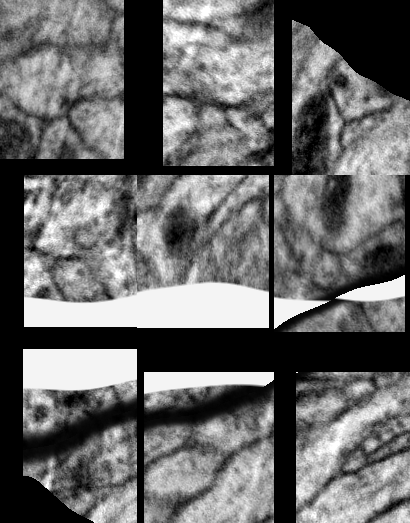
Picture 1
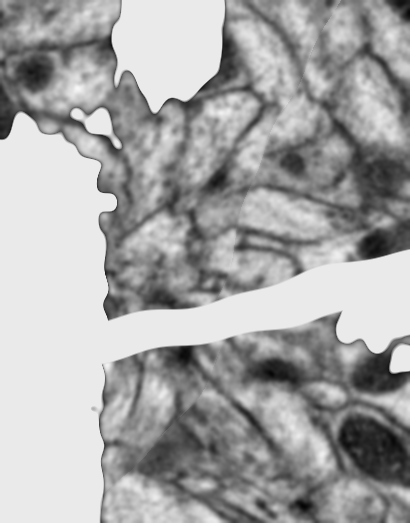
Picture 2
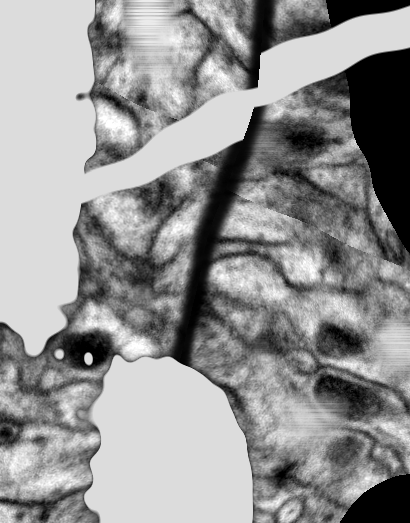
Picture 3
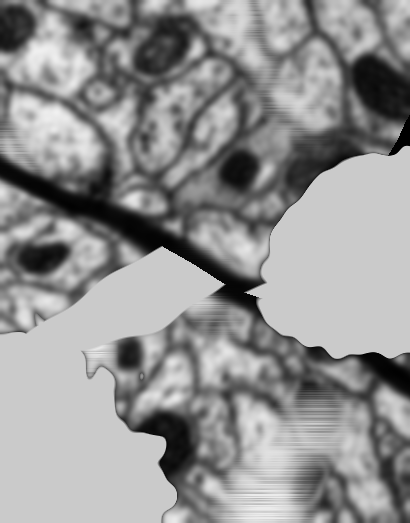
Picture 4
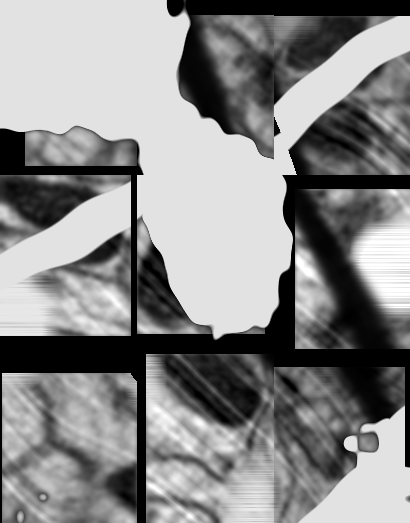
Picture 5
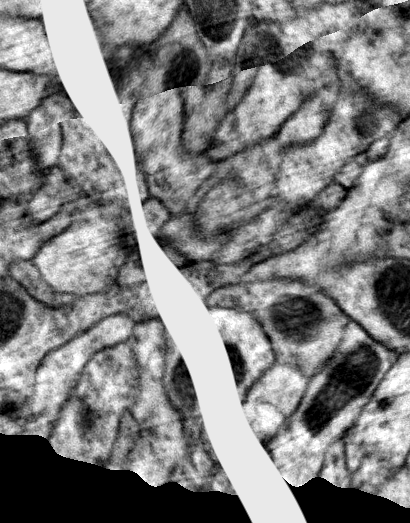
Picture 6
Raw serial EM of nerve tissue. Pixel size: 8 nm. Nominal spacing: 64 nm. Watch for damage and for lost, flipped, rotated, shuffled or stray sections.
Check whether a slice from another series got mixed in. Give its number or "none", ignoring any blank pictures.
none

